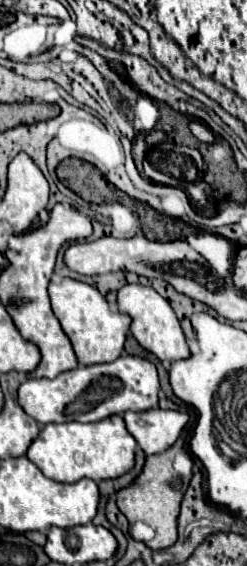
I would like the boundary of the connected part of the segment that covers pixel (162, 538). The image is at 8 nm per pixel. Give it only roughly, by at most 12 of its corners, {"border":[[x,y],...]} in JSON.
{"border":[[189,432],[147,456],[141,474],[117,492],[129,522],[155,530],[151,550],[175,544],[189,474],[175,470]]}

